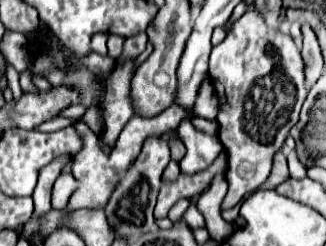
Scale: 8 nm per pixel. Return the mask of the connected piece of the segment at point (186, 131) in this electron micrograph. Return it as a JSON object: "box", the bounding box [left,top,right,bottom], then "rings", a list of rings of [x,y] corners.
{"box":[178,119,222,175],"rings":[[[190,119],[180,123],[178,135],[182,137],[182,141],[186,145],[186,155],[180,161],[182,173],[196,175],[200,171],[206,171],[216,161],[216,155],[220,155],[220,151],[222,151],[220,139],[196,131],[192,127]]]}

